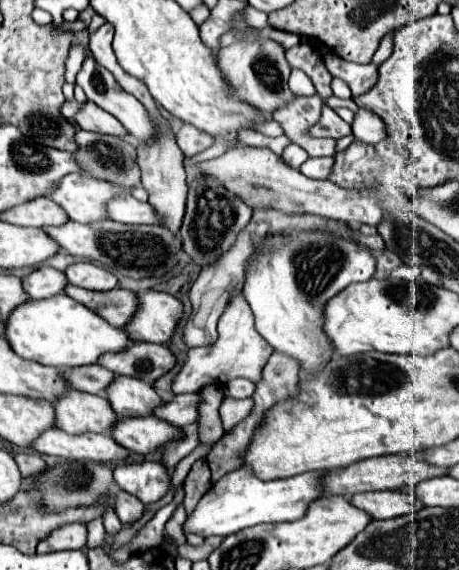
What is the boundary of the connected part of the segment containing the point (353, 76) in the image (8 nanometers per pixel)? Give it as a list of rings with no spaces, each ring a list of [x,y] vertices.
[[[331,52],[324,55],[324,63],[326,63],[326,69],[332,73],[332,77],[338,77],[348,83],[354,95],[366,93],[378,81],[378,69],[374,63],[366,63],[366,65],[350,63]]]

